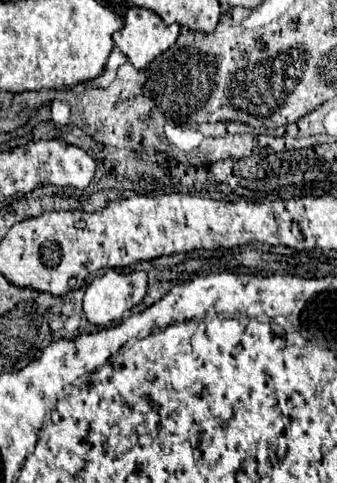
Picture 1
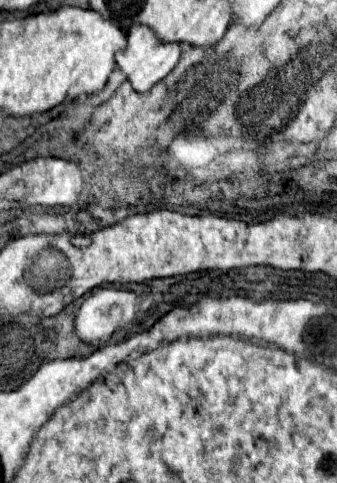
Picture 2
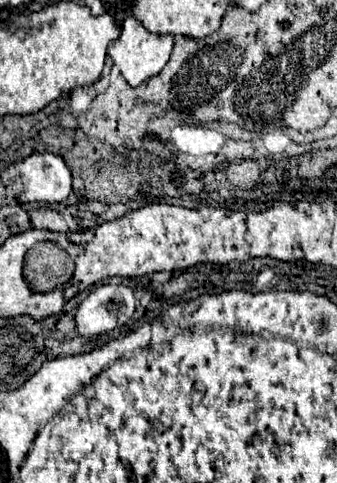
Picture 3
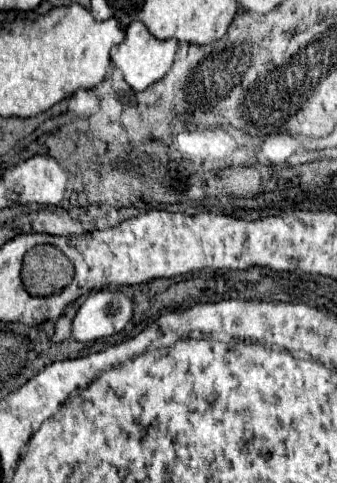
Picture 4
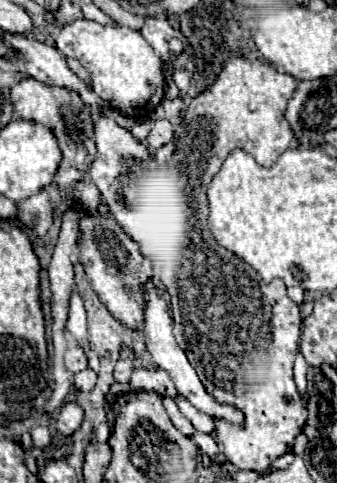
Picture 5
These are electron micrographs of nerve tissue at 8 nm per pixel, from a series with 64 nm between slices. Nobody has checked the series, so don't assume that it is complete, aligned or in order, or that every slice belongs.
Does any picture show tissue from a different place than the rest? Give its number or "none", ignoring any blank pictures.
5

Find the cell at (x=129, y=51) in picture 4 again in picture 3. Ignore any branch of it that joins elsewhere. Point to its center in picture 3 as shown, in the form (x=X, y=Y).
(x=140, y=55)

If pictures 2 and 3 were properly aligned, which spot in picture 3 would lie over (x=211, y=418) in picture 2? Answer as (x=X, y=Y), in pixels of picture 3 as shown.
(x=216, y=410)

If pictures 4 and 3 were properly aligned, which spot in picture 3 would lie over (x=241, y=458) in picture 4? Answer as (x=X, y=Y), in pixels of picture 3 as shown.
(x=247, y=449)

